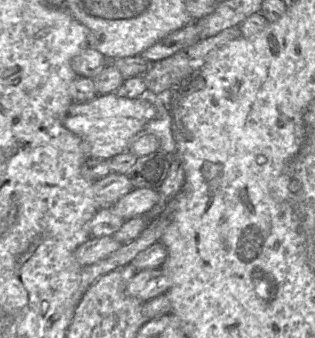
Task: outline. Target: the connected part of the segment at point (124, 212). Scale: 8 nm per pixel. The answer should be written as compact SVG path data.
M133 189L112 206L112 211L126 222L145 215L154 207L158 198L159 194L155 189Z

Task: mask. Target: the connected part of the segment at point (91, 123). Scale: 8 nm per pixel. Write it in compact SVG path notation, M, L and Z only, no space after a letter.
M116 93L97 95L87 102L73 102L64 118L64 126L80 137L85 143L88 158L111 159L113 156L128 151L132 141L143 132L146 123L156 116L156 108L149 100L148 93L144 97L130 99L120 97Z

